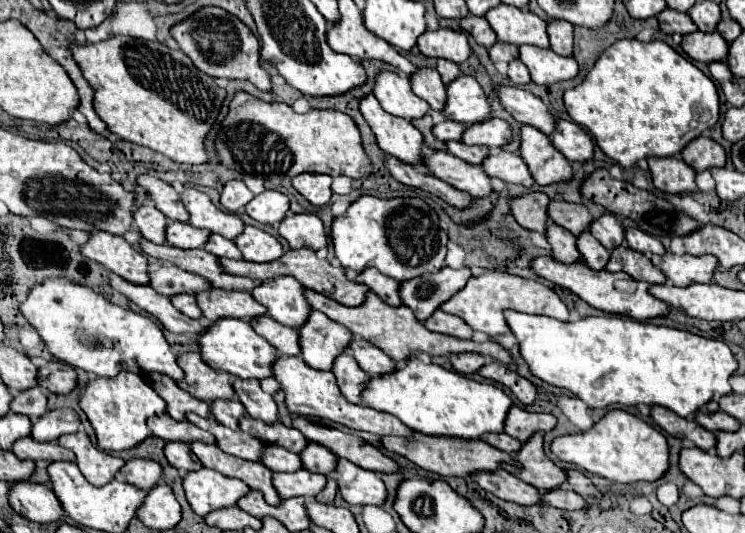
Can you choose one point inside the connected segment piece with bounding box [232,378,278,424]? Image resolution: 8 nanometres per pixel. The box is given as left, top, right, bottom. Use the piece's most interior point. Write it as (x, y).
(258, 404)

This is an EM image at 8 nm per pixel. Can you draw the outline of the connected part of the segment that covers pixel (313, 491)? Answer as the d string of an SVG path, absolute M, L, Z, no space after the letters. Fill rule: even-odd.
M274 472L272 476L274 490L278 490L280 498L292 498L292 496L304 496L304 498L314 498L324 486L326 478L322 474L314 472Z

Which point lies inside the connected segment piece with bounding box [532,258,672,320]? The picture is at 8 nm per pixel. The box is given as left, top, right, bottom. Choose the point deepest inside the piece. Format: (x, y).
(617, 293)

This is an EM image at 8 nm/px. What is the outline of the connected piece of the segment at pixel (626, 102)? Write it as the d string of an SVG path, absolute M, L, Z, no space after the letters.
M616 40L610 50L602 52L586 78L564 92L564 106L570 118L596 138L608 158L622 168L632 168L648 156L678 156L690 140L712 128L718 120L718 90L708 76L662 40Z

